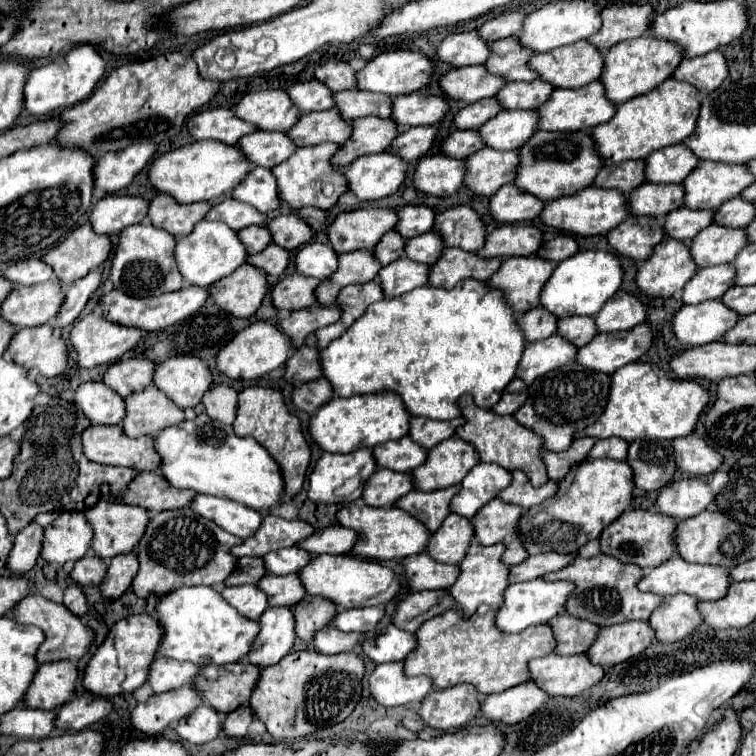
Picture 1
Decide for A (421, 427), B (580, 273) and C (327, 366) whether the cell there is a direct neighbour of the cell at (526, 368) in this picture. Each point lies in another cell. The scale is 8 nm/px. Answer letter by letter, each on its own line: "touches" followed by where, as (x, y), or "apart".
A: apart
B: apart
C: touches (519, 359)

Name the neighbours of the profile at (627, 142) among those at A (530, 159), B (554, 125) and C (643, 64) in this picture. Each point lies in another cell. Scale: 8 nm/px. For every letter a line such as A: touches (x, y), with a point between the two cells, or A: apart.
A: touches (594, 148)
B: touches (605, 121)
C: touches (643, 93)

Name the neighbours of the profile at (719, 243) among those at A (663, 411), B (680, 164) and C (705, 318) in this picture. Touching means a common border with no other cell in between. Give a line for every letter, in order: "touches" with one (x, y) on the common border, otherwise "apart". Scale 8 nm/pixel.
A: apart
B: apart
C: apart

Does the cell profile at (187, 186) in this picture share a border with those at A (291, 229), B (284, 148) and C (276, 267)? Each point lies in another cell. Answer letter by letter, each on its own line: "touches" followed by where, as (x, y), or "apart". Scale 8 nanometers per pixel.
A: apart
B: touches (243, 155)
C: apart

